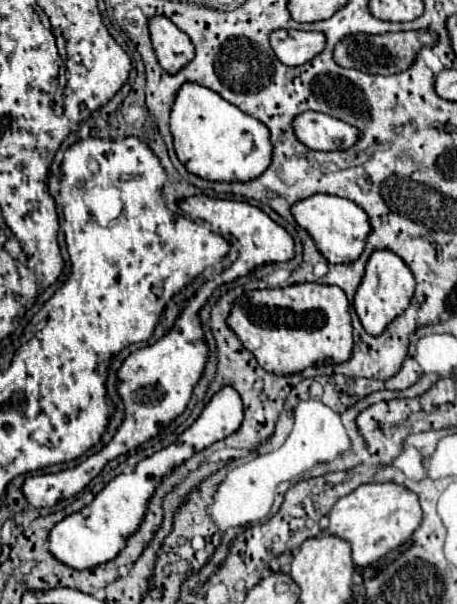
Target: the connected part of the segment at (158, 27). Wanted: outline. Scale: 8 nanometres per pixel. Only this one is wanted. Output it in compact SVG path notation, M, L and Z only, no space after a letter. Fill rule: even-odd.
M153 16L149 20L151 42L157 54L157 60L167 72L179 72L187 60L193 56L193 44L187 34L183 34L175 24L165 16Z

